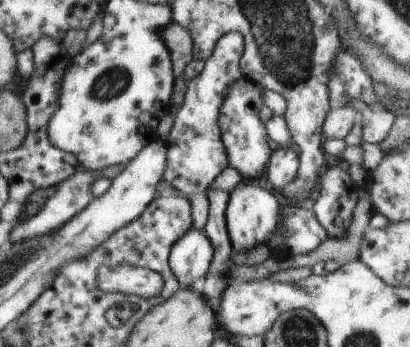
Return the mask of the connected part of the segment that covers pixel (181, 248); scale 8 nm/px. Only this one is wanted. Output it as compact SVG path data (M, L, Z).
M191 230L181 236L169 258L171 272L175 274L181 289L192 289L196 280L205 277L213 258L213 246L204 230Z

